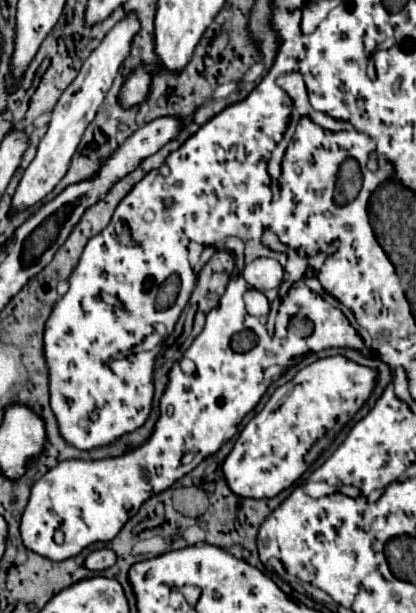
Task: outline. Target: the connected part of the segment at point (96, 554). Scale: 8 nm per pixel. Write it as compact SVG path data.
M100 548L100 550L94 550L88 558L86 558L86 568L90 570L106 570L110 568L112 564L116 562L116 552L110 550L110 548Z

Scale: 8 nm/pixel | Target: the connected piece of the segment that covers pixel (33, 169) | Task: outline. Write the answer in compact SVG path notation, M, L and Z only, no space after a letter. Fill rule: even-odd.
M128 12L100 42L100 46L84 60L78 76L72 80L72 84L62 92L60 100L56 102L54 110L52 110L52 120L48 124L48 130L44 134L44 138L38 144L36 156L30 162L30 166L26 168L22 182L12 198L12 208L14 210L22 210L26 206L32 206L40 200L44 200L44 196L48 196L54 186L62 180L62 176L66 174L72 154L76 152L76 146L80 144L80 138L86 130L86 126L94 120L96 112L100 110L106 92L110 90L114 76L118 74L118 68L122 66L122 62L126 60L126 56L130 54L132 48L132 40L134 36L140 32L140 20L136 12Z

